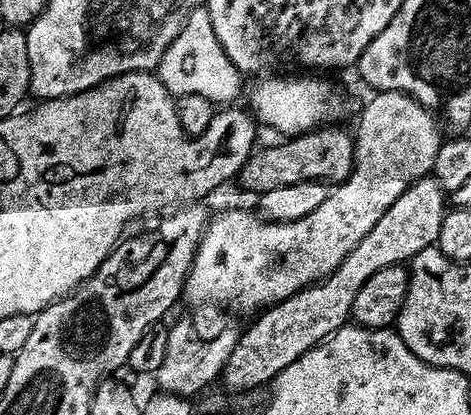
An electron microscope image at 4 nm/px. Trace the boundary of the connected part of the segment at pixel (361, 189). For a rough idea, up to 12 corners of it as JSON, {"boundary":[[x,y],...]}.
{"boundary":[[371,95],[355,169],[289,223],[208,220],[182,296],[254,314],[324,281],[441,144]]}

